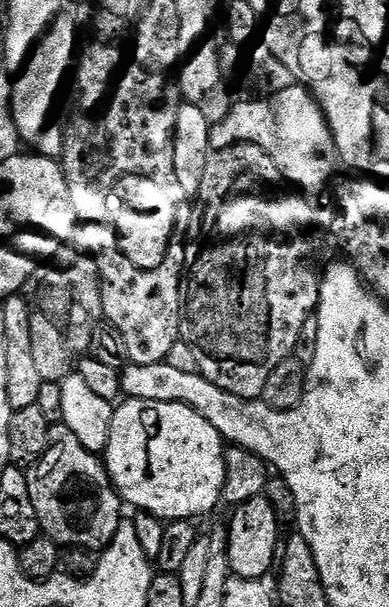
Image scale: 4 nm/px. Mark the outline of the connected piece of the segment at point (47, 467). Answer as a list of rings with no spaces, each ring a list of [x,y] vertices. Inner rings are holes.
[[[56,423],[51,426],[50,433],[52,438],[47,451],[38,464],[27,470],[30,499],[34,499],[34,511],[38,511],[38,523],[43,536],[69,550],[103,551],[114,539],[122,520],[120,494],[112,486],[103,460],[97,454],[86,451],[70,427]]]

